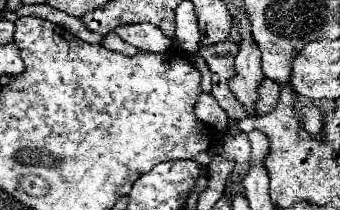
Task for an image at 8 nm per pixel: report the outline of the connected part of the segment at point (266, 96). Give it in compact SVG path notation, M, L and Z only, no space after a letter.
M269 78L263 80L261 88L259 88L259 100L257 100L257 110L259 114L267 114L277 106L277 98L279 98L279 90L281 86Z

